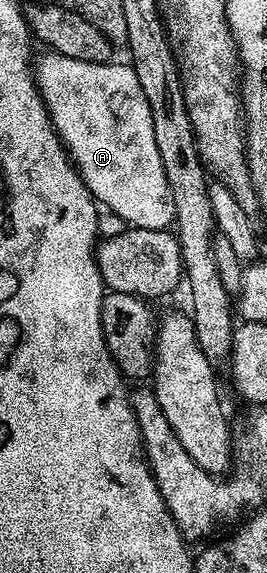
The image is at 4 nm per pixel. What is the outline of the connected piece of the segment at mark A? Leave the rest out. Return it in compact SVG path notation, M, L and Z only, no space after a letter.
M51 50L43 54L34 64L36 88L93 200L97 205L105 204L105 209L122 218L127 227L171 229L176 218L174 194L170 194L166 170L162 170L150 102L146 102L131 63L82 62Z

